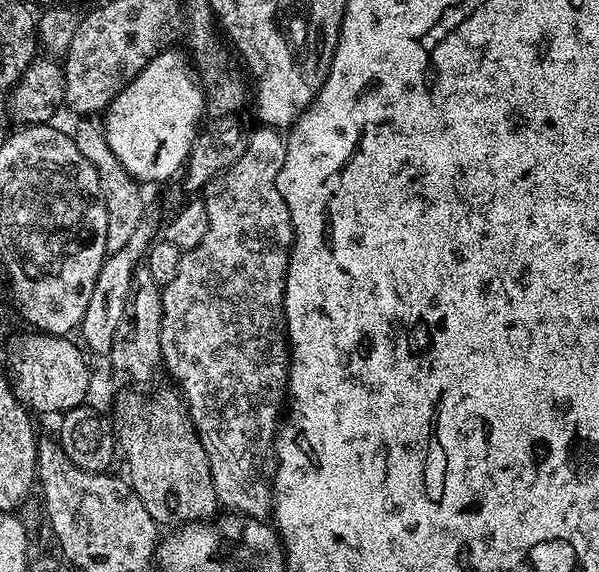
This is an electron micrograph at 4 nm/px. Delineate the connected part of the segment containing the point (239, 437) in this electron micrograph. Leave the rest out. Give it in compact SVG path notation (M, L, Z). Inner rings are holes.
M265 124L251 129L246 139L244 156L236 160L222 174L217 174L206 185L204 201L208 208L208 232L204 240L196 244L196 248L185 251L180 260L180 272L176 272L176 280L172 284L161 287L162 292L162 331L160 332L160 348L162 349L162 366L178 381L177 389L180 397L190 409L190 418L194 421L196 432L204 444L204 452L208 456L210 475L216 488L219 503L227 511L242 514L245 518L265 519L271 513L274 501L272 483L274 481L274 443L280 429L280 419L288 402L288 387L290 385L290 343L286 340L286 317L284 316L284 288L286 287L286 269L290 263L290 249L294 243L292 216L288 216L288 204L284 204L284 196L280 196L278 177L280 168L284 168L286 155L286 139L273 126Z

